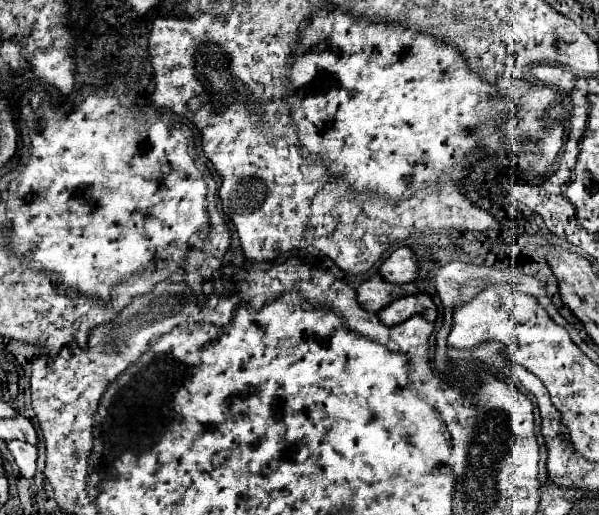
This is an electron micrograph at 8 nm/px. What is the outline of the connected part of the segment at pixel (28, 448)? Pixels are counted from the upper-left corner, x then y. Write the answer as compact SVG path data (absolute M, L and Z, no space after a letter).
M8 441L6 445L8 445L8 451L16 459L20 475L26 479L32 479L34 471L36 471L36 455L38 455L36 447L30 443L24 443L24 441Z

